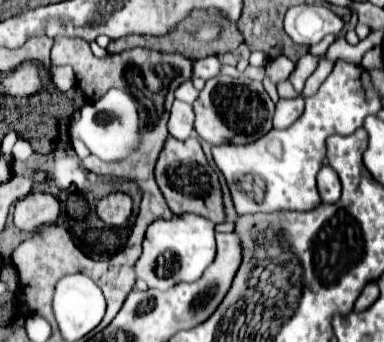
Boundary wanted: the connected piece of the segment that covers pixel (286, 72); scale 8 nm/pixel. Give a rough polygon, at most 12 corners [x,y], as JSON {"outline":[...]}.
{"outline":[[275,57],[267,63],[273,83],[287,79],[295,69],[289,57]]}

